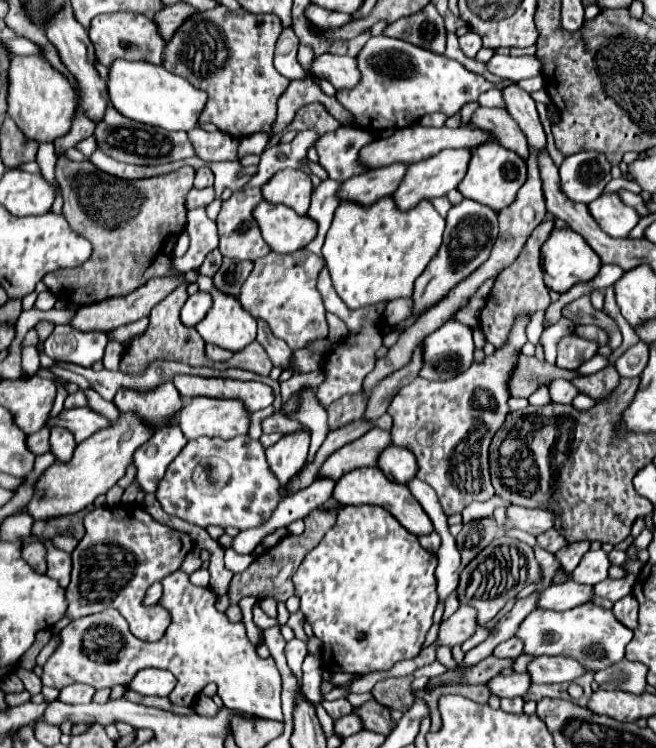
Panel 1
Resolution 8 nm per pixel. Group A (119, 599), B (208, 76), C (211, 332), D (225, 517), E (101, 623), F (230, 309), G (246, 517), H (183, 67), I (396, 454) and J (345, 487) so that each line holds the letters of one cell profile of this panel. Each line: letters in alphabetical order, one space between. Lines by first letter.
A
B H
C F
D G
E
I
J

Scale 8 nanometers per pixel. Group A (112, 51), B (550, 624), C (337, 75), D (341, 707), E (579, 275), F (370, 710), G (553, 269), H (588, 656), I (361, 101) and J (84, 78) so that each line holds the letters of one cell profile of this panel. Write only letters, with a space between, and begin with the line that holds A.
A
B H
C
D
E G
F
I
J

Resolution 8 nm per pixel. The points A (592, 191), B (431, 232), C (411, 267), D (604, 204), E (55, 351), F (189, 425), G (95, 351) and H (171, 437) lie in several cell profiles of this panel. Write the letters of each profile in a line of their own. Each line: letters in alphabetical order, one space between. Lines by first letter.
A
B C
D
E G
F
H

